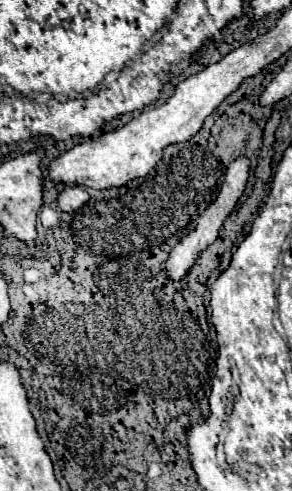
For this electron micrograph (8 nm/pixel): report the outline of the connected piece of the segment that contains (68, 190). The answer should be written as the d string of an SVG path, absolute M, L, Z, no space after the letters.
M65 186L59 194L59 208L63 212L73 212L89 200L89 194L83 186Z

